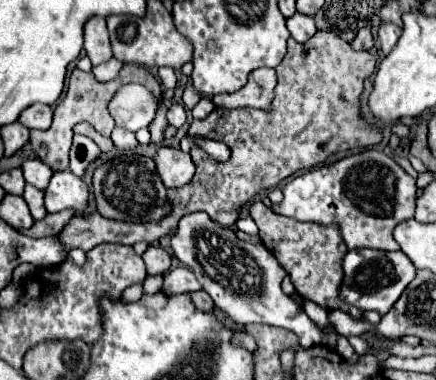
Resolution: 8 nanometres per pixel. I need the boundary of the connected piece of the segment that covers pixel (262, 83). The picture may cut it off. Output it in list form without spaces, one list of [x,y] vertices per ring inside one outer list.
[[[256,69],[250,73],[248,83],[236,93],[224,93],[214,97],[212,101],[222,107],[254,107],[254,109],[270,109],[274,99],[276,73],[274,69]]]

